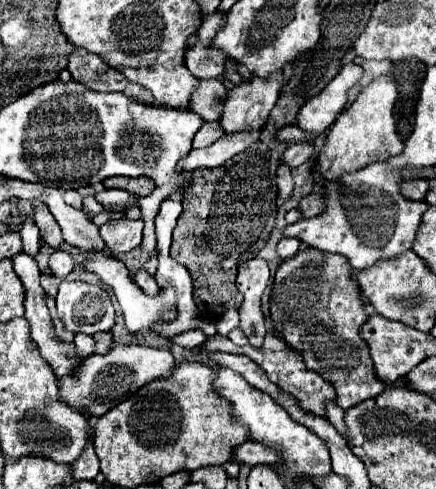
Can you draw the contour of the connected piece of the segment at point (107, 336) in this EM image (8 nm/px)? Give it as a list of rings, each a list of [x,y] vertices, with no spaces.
[[[98,332],[92,338],[96,342],[96,348],[94,348],[96,354],[104,354],[104,352],[110,350],[110,344],[112,344],[112,334],[110,332]]]

